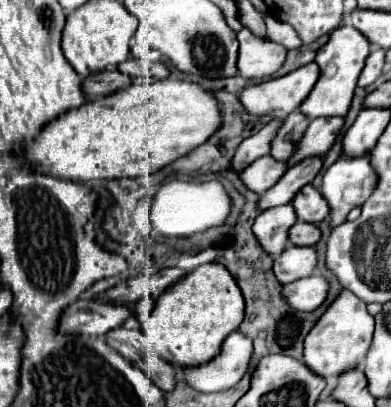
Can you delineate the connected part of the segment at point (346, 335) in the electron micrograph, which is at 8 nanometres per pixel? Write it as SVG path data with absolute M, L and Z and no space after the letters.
M342 290L334 298L334 302L326 308L326 312L318 318L316 326L308 332L308 338L304 340L304 362L312 372L320 376L342 374L348 368L360 366L360 362L368 352L372 332L374 332L374 318L366 310L366 304L352 292Z

